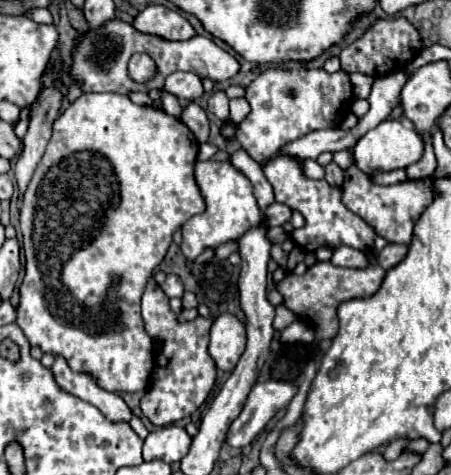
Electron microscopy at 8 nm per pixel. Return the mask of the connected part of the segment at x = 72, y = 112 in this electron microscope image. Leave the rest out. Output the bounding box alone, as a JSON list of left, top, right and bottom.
[16,93,206,393]

